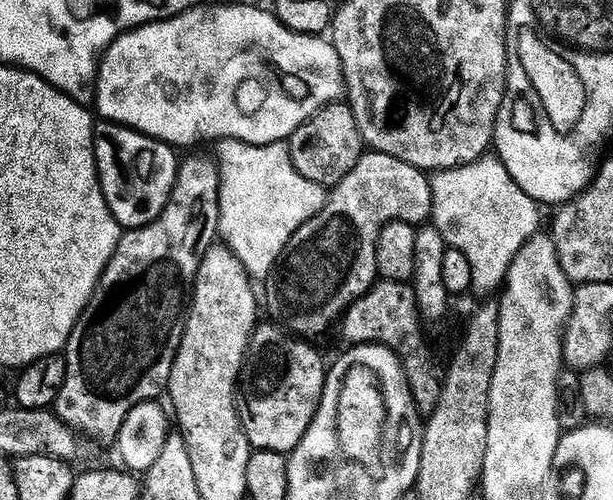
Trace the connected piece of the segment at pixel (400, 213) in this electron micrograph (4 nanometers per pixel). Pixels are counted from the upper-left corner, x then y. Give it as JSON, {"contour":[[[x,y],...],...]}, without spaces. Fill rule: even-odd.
{"contour":[[[363,152],[356,167],[352,167],[352,171],[344,175],[342,182],[329,190],[324,208],[311,221],[304,223],[304,227],[300,227],[296,235],[292,235],[286,252],[282,254],[268,280],[273,285],[302,285],[302,289],[306,289],[306,285],[310,285],[310,277],[318,277],[314,269],[318,269],[318,261],[322,261],[322,269],[342,269],[342,277],[362,277],[366,286],[372,288],[378,277],[376,243],[380,239],[380,231],[393,221],[403,221],[415,227],[425,226],[434,211],[432,195],[430,177],[423,170],[392,155]]]}

